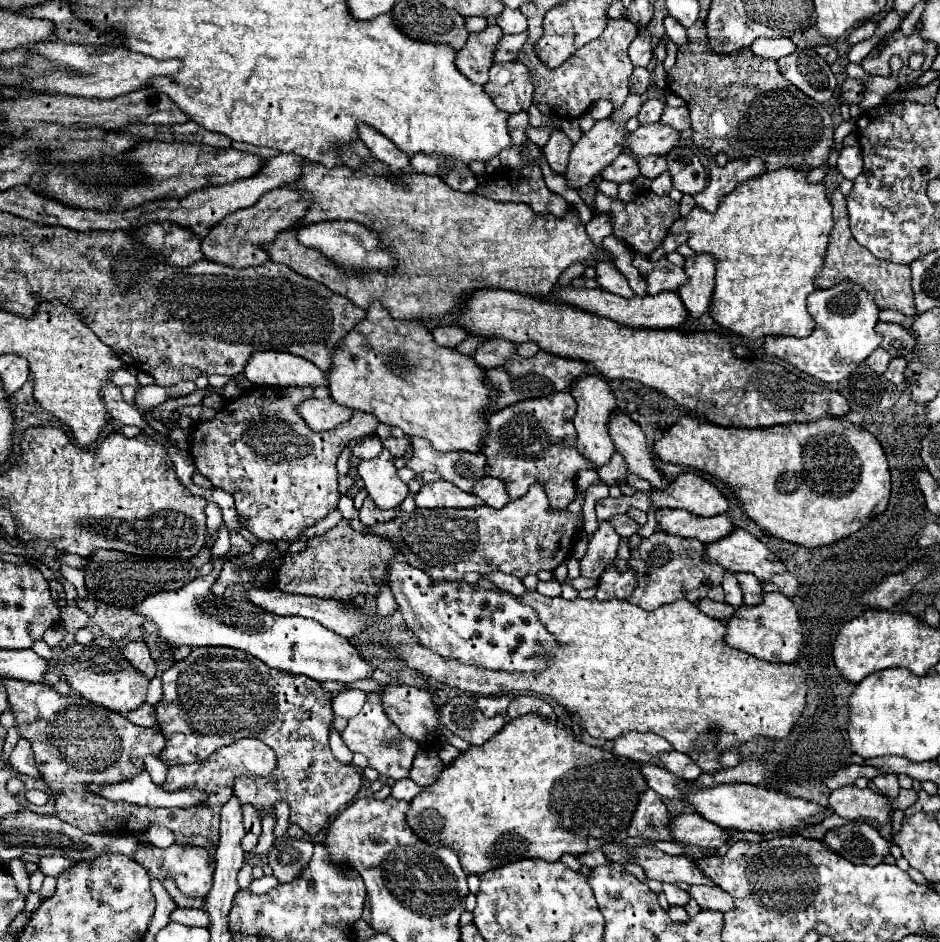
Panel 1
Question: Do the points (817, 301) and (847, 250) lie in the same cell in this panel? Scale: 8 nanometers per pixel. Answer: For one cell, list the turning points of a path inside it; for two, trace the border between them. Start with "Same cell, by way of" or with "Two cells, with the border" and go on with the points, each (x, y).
Two cells, with the border (817, 289), (833, 288), (845, 281), (853, 282), (861, 286), (865, 291), (869, 291), (879, 310)

